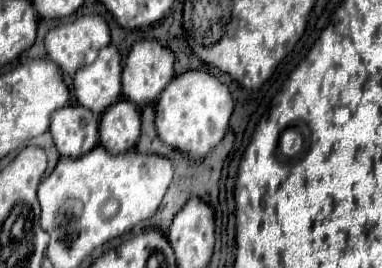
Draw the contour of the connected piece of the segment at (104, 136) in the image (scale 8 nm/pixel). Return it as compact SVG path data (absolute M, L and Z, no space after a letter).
M119 99L111 105L99 121L99 143L109 153L123 153L135 147L139 137L141 117L133 103Z

